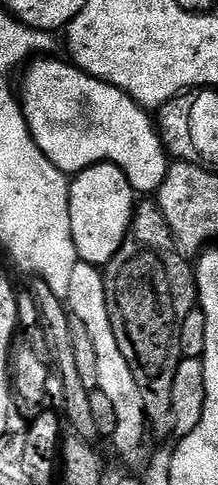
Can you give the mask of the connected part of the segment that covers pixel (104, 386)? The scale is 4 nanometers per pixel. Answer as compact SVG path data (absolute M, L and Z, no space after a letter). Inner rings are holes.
M78 262L69 279L69 296L65 305L70 317L81 320L89 337L93 339L93 349L97 352L98 393L107 397L111 405L111 414L115 417L115 450L123 458L135 458L143 450L143 437L147 434L149 423L141 400L141 391L137 389L137 380L133 380L133 371L121 353L117 336L113 336L113 320L109 320L109 304L105 296L103 270L88 262Z

